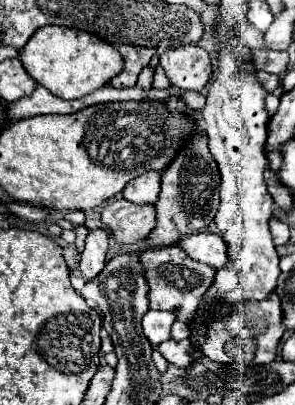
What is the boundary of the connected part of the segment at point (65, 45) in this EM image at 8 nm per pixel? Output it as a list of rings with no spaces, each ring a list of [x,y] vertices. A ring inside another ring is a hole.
[[[45,25],[35,31],[29,43],[19,51],[19,61],[39,85],[61,99],[79,99],[89,95],[101,85],[107,85],[123,67],[123,59],[111,43],[89,35],[87,31],[53,25]]]

